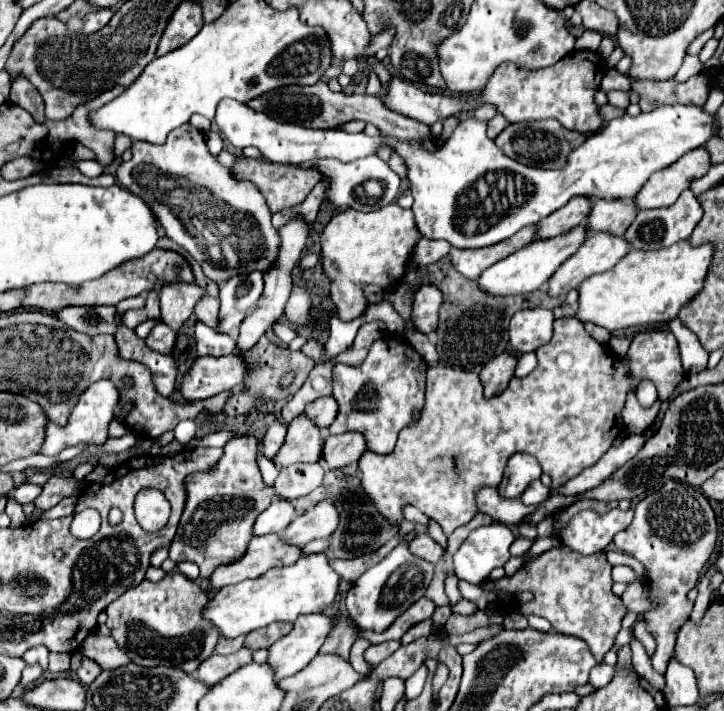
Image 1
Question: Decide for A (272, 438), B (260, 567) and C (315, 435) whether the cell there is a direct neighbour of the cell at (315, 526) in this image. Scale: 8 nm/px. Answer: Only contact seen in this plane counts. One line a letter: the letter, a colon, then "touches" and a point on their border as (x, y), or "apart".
A: apart
B: touches (286, 543)
C: apart

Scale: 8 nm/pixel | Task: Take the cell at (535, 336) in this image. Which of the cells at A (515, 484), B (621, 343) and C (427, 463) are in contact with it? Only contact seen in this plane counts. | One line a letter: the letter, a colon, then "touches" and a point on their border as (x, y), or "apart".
A: apart
B: apart
C: touches (551, 336)

